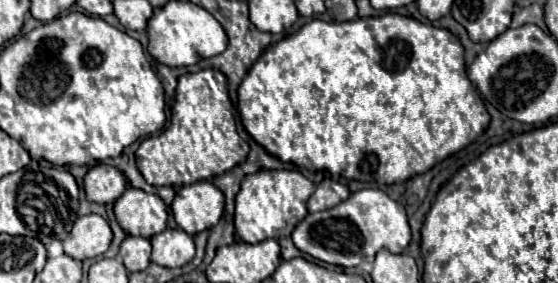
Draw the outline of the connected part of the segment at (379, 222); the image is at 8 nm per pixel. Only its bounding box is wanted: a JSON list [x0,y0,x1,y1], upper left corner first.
[292,189,410,267]

